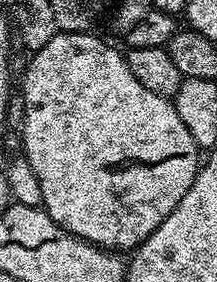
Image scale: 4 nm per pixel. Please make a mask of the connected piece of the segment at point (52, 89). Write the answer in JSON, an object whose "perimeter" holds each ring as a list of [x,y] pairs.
{"perimeter":[[[58,31],[52,39],[48,39],[48,43],[44,43],[44,47],[33,50],[31,57],[34,58],[27,63],[26,78],[22,81],[21,152],[28,159],[28,163],[32,163],[32,171],[36,171],[36,179],[40,179],[41,208],[45,209],[46,214],[64,231],[88,243],[98,245],[102,249],[133,251],[140,243],[144,243],[144,239],[148,239],[148,235],[152,235],[152,231],[156,231],[156,227],[160,227],[160,223],[164,223],[164,219],[168,219],[168,215],[172,215],[176,203],[184,199],[184,191],[192,187],[200,168],[200,150],[198,144],[192,139],[192,135],[188,135],[188,130],[185,129],[180,115],[176,115],[173,100],[169,97],[152,95],[152,91],[142,86],[136,80],[136,75],[128,71],[128,63],[123,50],[113,49],[108,42],[101,41],[100,38],[93,37],[94,35],[90,31],[84,33]]]}

